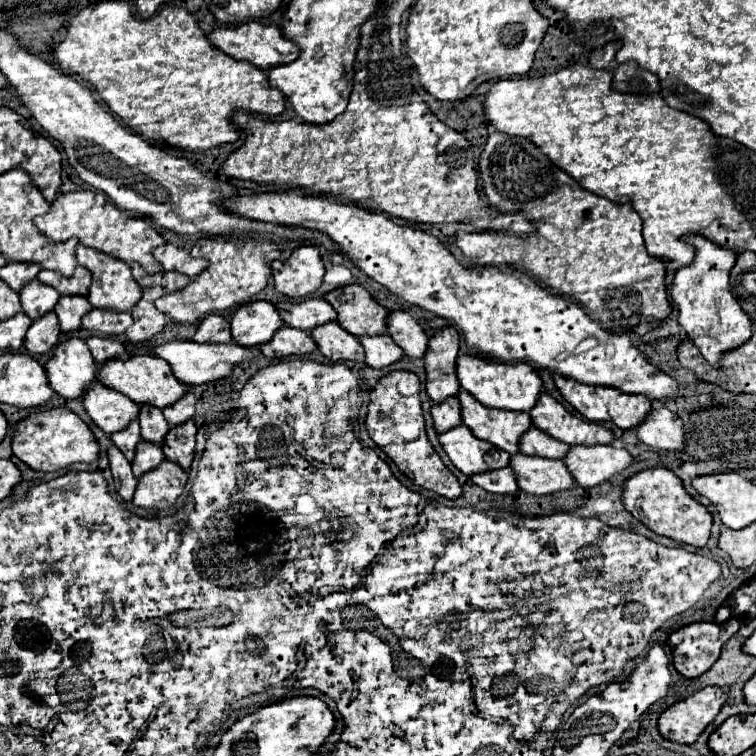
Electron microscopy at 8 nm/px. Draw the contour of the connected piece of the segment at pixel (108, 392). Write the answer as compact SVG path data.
M94 380L84 392L84 408L90 414L92 422L106 434L120 432L140 416L138 404L128 400L128 396L124 396L122 392L100 384L98 380Z

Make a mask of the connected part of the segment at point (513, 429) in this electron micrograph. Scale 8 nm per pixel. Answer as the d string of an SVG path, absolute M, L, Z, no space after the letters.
M466 390L458 392L458 400L462 404L462 422L476 438L496 444L496 448L508 454L520 452L520 438L532 426L528 414L486 408Z

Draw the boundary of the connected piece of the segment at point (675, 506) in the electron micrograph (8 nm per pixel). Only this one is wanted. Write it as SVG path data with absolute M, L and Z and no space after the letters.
M648 468L642 470L626 480L624 488L624 506L626 510L638 518L642 524L646 524L656 534L668 536L672 540L690 544L690 546L706 546L712 530L712 514L696 502L684 488L682 480L668 468Z

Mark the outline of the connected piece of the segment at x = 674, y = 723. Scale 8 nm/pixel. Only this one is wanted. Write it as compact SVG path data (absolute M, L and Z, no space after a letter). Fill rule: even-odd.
M708 686L676 702L662 712L658 720L660 734L680 744L694 744L704 728L716 718L728 696L728 688Z

